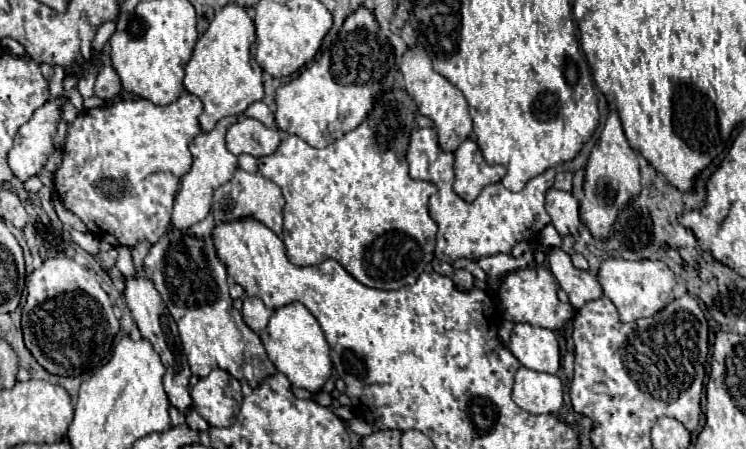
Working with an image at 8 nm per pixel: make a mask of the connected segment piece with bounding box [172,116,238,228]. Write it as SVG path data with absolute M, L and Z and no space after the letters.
M228 116L228 118L222 118L216 128L208 134L198 134L192 142L190 142L190 152L192 152L192 168L190 172L186 172L180 180L180 190L174 198L174 210L172 210L172 228L190 228L192 224L204 220L210 212L210 200L212 200L212 192L226 184L236 166L238 166L238 158L234 154L230 154L226 150L226 142L224 142L224 136L226 136L226 130L230 124L234 124L238 118L236 116Z

